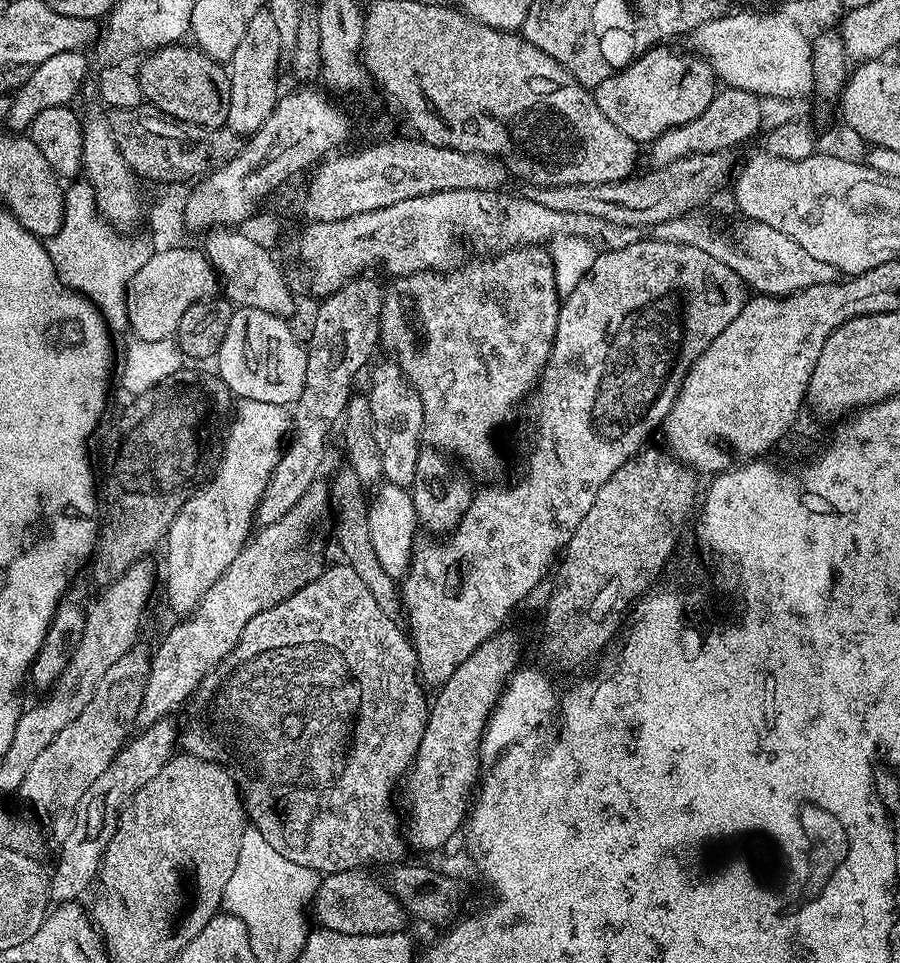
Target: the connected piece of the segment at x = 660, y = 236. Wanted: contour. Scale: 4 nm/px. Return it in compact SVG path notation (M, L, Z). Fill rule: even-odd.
M691 210L682 216L675 216L669 220L661 219L660 223L651 225L650 236L653 240L685 244L694 246L698 250L706 250L710 258L718 258L718 262L726 262L726 266L730 266L730 270L734 270L734 274L738 274L738 278L742 278L745 285L756 294L790 296L794 292L799 292L801 288L822 286L833 283L837 279L836 268L830 266L830 262L821 262L807 250L802 250L802 246L798 246L798 242L794 242L790 234L782 234L782 230L774 230L774 226L766 226L760 220L739 219L727 228L726 225L719 224L718 221L711 220L708 216L703 216L700 210Z

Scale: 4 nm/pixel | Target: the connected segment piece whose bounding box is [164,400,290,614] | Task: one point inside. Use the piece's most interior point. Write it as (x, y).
(210, 530)

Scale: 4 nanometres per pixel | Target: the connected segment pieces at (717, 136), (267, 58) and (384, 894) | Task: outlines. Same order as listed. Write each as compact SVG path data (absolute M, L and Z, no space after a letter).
M725 87L717 91L716 97L706 106L698 118L686 122L682 126L663 132L658 139L651 141L652 164L657 168L670 162L678 162L693 152L723 152L735 149L735 144L744 144L760 128L761 97L753 92L744 92L740 88Z
M267 10L254 14L242 42L234 50L232 59L227 65L230 78L230 114L227 128L243 138L251 137L270 118L277 100L282 95L280 89L280 55L285 51L282 46L282 34L274 23L274 14Z
M352 869L325 875L313 896L313 919L327 932L350 934L351 936L377 936L399 931L406 921L406 913L390 888L362 870Z

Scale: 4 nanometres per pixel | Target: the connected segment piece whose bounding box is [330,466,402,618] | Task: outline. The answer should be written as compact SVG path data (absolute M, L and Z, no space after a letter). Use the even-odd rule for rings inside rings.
M341 466L336 472L336 477L330 483L330 508L336 512L336 540L340 543L340 552L343 559L366 582L366 590L374 594L374 602L382 606L382 610L387 616L399 617L402 612L400 603L400 593L397 581L386 570L382 570L382 562L374 554L373 543L370 542L370 524L368 522L368 500L366 499L366 486L358 482L358 474L347 466Z

